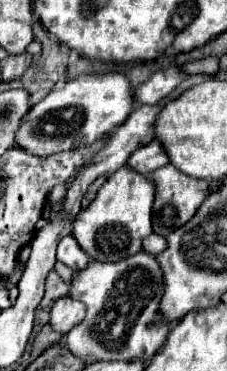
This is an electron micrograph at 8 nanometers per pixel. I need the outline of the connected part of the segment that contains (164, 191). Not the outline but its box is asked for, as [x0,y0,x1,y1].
[150,165,210,237]

